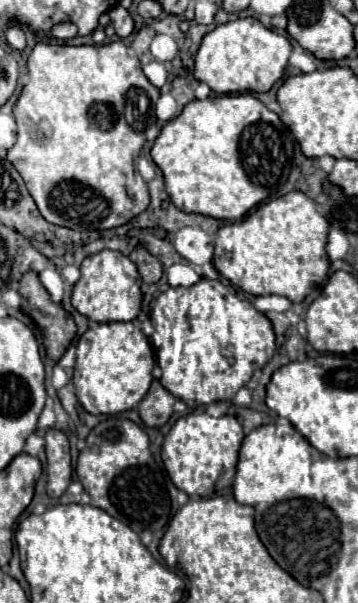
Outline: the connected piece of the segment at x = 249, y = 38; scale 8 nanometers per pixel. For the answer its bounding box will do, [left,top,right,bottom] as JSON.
[195,19,291,93]

